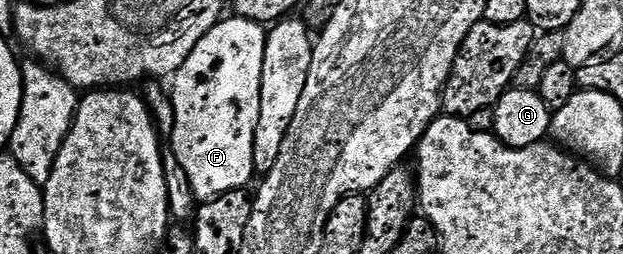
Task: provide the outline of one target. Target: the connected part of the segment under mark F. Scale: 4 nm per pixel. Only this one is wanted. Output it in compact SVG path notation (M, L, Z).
M235 20L215 23L194 43L193 50L186 56L186 60L177 70L178 85L174 88L174 104L178 107L178 113L174 116L174 152L172 148L172 156L173 159L174 156L178 159L183 174L190 179L190 184L194 187L194 192L198 195L198 200L202 203L202 206L209 206L216 200L223 200L225 196L247 191L251 187L249 184L252 183L251 185L253 185L259 175L260 161L258 159L258 147L256 146L256 130L258 129L258 119L262 109L262 63L264 62L265 37L266 34L262 24L236 22Z

